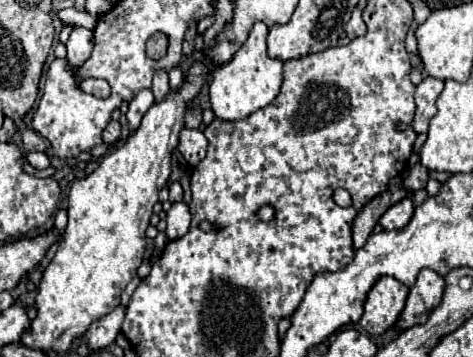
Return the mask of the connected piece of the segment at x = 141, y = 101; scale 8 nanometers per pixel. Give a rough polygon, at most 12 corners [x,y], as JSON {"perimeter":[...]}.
{"perimeter":[[150,89],[140,91],[128,105],[128,127],[138,129],[142,115],[154,105]]}

